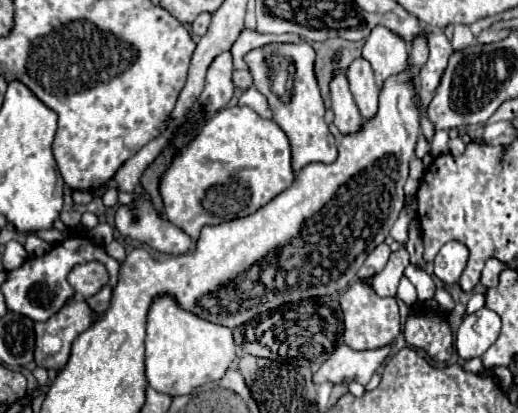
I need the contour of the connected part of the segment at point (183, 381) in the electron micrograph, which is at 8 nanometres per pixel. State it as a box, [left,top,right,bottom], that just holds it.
[145,295,235,397]

